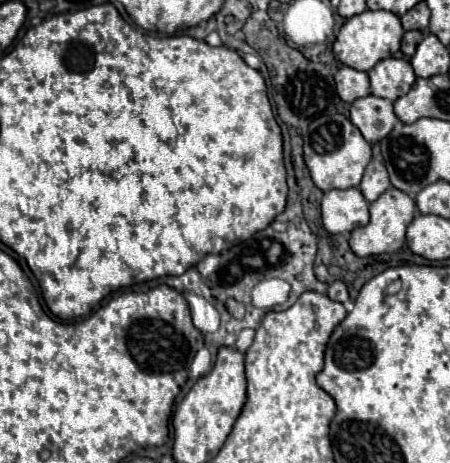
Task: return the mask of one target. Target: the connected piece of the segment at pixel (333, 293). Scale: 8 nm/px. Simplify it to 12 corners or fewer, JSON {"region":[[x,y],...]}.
{"region":[[333,281],[327,295],[333,301],[347,303],[349,291],[343,281]]}

